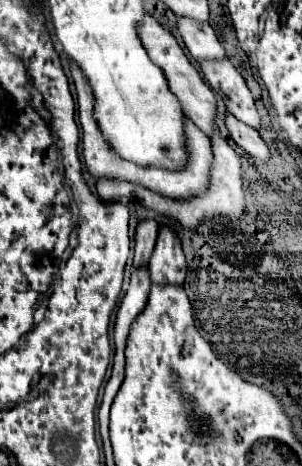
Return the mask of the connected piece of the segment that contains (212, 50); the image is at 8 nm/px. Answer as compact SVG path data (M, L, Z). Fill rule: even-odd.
M177 17L177 29L183 43L195 59L223 59L225 51L207 21L191 21L191 17Z

